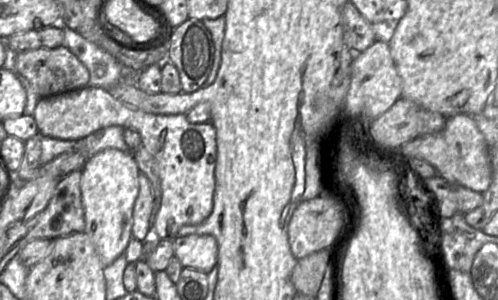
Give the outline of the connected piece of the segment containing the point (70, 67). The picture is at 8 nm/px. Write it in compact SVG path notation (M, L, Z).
M63 45L57 48L38 48L18 53L16 73L30 82L40 98L78 90L89 85L88 69Z

